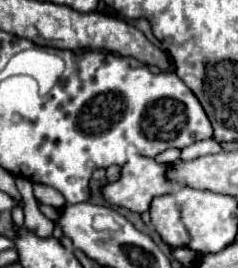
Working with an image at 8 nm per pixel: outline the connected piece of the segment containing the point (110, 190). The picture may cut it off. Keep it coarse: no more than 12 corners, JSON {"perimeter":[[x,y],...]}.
{"perimeter":[[133,153],[101,185],[109,205],[143,213],[173,191],[167,165]]}

